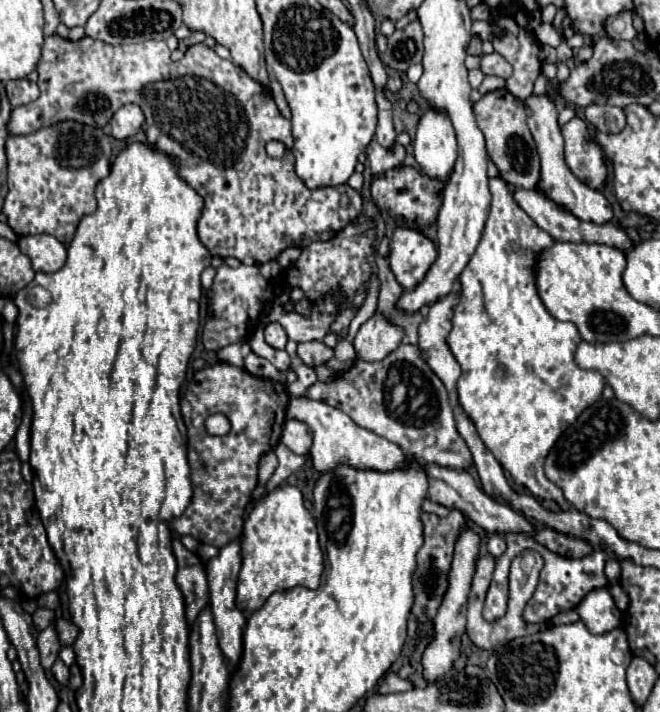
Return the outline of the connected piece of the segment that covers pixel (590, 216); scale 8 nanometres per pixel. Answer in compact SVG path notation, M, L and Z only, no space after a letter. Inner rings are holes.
M543 93L543 95L529 95L525 99L525 107L527 107L527 125L531 129L531 135L537 143L537 151L541 157L541 179L539 179L539 187L547 193L547 197L559 205L565 205L577 219L581 221L593 221L593 223L607 223L609 219L613 219L613 211L607 203L607 199L599 193L589 189L585 183L581 183L579 179L575 179L575 175L571 173L571 169L565 163L563 157L563 135L561 135L561 127L557 123L557 107L551 95Z

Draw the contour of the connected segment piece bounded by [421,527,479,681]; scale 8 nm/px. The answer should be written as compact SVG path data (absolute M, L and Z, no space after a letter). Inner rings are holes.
M463 527L457 541L455 541L455 555L451 561L451 571L449 571L449 587L447 587L447 595L443 597L443 603L433 619L433 635L431 641L423 653L423 677L425 681L435 681L439 677L443 677L453 663L459 659L459 651L461 651L461 635L465 633L465 611L467 611L467 595L471 589L471 579L475 573L475 563L479 557L479 535L469 529Z

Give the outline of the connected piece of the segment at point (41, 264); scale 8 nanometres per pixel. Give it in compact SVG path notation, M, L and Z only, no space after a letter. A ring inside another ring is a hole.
M51 235L19 237L17 245L31 259L35 271L55 273L67 261L67 249Z

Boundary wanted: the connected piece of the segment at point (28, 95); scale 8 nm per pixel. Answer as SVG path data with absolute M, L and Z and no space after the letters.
M27 79L9 81L7 83L7 97L13 107L19 107L19 105L35 101L39 97L39 87L37 87L37 83L27 81Z

